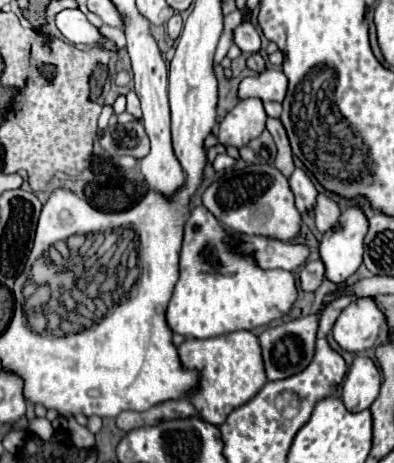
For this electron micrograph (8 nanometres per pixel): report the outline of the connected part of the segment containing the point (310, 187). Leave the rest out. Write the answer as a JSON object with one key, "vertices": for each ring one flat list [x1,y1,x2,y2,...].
{"vertices":[[295,168,293,174,289,176,289,184,295,194,295,206,299,208,301,214,305,214,309,208,315,206,317,188,315,188,313,180,307,176,307,172,303,172,301,168]]}

